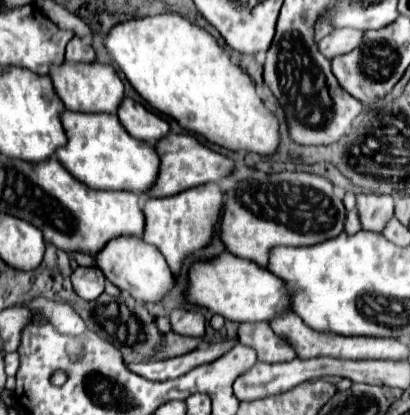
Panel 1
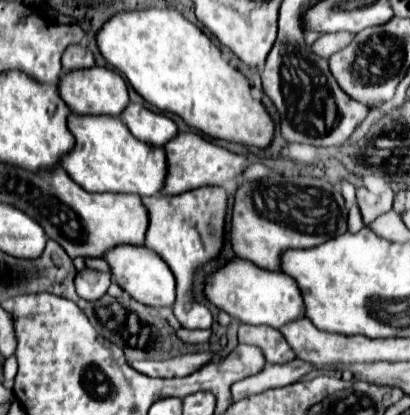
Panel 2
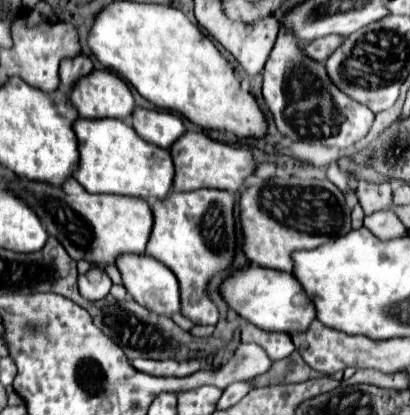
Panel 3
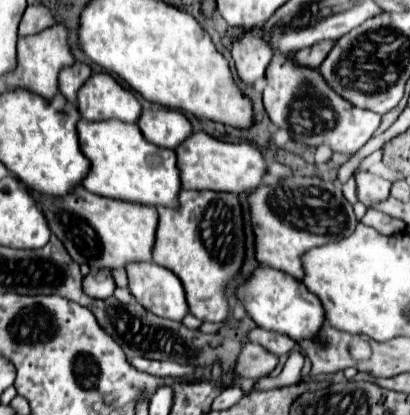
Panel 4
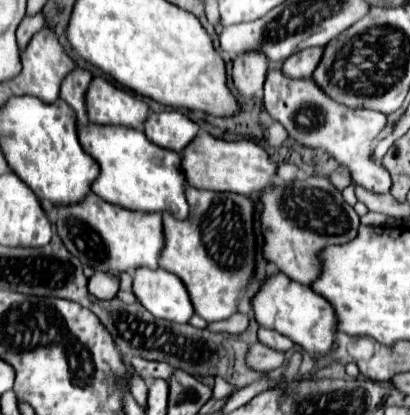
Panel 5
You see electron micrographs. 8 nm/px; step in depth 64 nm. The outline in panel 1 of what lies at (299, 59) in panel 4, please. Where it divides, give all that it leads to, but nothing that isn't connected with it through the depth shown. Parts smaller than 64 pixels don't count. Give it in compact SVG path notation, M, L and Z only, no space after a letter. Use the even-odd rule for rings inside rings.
M336 28L332 34L328 34L326 38L322 38L318 42L318 48L328 60L332 60L332 58L342 56L346 52L352 52L352 48L358 48L362 38L364 38L364 30Z

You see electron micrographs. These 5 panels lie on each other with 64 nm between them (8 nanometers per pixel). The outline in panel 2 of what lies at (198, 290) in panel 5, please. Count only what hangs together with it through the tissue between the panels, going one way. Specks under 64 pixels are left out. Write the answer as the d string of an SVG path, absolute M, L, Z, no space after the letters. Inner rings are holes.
M202 186L202 188L188 190L176 196L160 194L160 196L146 196L142 200L144 200L144 206L148 208L148 220L150 220L148 236L144 244L162 256L162 260L170 266L176 278L176 284L178 284L176 304L172 306L176 320L180 322L182 328L188 328L188 330L210 328L214 318L206 306L194 302L190 288L192 288L192 280L198 274L200 266L214 260L222 250L224 218L226 218L226 202L228 202L224 188Z

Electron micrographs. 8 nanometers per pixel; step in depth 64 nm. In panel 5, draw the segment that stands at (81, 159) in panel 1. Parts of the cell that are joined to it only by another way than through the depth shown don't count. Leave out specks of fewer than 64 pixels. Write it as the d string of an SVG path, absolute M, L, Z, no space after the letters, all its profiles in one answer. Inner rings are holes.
M88 124L88 128L78 130L78 138L80 138L84 152L88 152L100 166L100 174L90 186L90 190L94 194L98 194L100 198L104 198L110 204L116 204L116 206L122 206L128 210L140 210L140 212L168 210L170 214L174 214L180 220L188 216L188 202L184 196L186 180L180 170L180 154L148 142L144 132L138 128L100 128L96 124Z

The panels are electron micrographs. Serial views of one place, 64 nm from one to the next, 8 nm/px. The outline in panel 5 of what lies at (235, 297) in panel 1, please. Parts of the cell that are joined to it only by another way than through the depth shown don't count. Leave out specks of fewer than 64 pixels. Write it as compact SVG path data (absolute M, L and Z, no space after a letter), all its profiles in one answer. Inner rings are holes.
M282 272L266 276L260 290L252 298L252 310L260 326L272 328L288 336L292 342L300 344L312 358L324 356L330 352L332 342L334 342L334 332L336 332L336 316L328 300L316 294L310 286L294 282Z

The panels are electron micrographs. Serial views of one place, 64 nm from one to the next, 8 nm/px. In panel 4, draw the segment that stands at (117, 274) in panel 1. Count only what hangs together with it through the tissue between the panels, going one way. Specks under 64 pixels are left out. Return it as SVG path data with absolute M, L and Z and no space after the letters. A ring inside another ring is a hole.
M130 264L126 268L128 288L132 296L148 312L156 316L182 320L188 314L188 304L180 280L158 264Z

